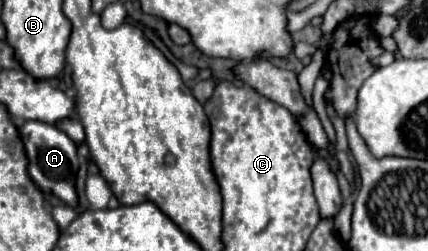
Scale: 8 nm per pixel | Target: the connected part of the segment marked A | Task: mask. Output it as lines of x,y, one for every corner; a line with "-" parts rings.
19,122
19,132
25,142
31,178
45,192
51,192
63,204
75,208
79,204
79,196
77,196
77,188
75,188
79,158
77,158
77,146
73,144
73,140
63,130
59,130
55,126
47,126
45,122

